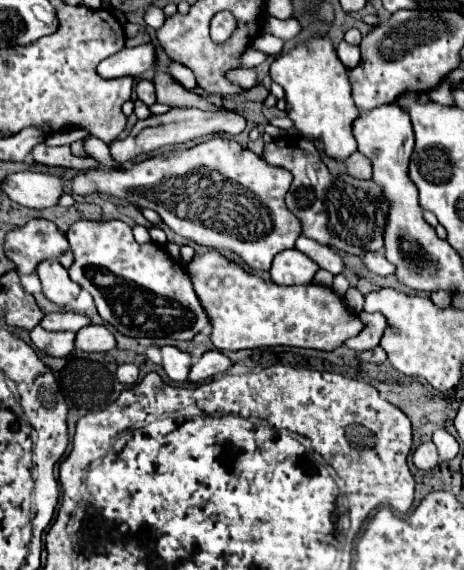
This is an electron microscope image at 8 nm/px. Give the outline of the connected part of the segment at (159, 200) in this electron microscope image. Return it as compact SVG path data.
M216 136L190 150L170 150L166 154L158 154L144 162L132 164L132 168L68 170L58 166L46 166L40 162L28 162L28 168L36 172L52 172L52 176L60 176L60 180L68 176L72 192L80 196L100 192L100 194L124 198L138 210L152 208L162 216L164 224L170 226L176 234L184 238L192 238L196 244L212 250L234 252L254 270L270 270L272 258L282 250L294 248L294 242L302 232L298 218L284 204L284 196L290 188L292 174L286 168L266 164L252 150L242 148L234 138Z

